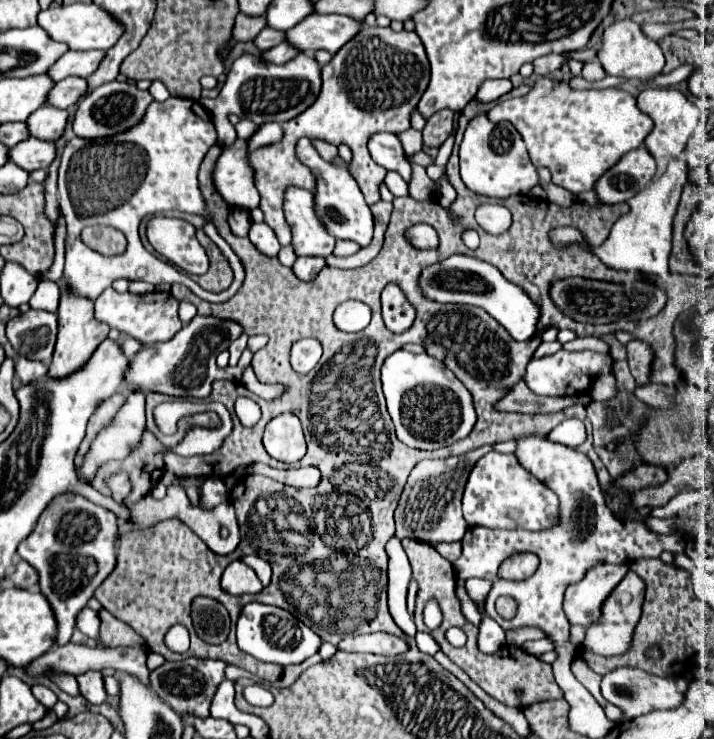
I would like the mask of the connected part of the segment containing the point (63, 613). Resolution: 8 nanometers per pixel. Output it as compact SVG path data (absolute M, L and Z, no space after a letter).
M60 496L40 516L34 532L20 544L18 554L40 572L40 590L48 596L56 620L60 620L58 644L66 644L76 628L76 616L88 604L94 590L116 568L118 518L114 512L88 502L82 496Z

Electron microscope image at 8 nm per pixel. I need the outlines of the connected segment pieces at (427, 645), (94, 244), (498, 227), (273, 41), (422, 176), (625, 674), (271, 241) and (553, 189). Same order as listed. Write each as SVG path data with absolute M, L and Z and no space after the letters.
M418 632L418 634L416 634L416 642L418 642L418 648L420 648L422 652L428 652L428 654L432 654L432 656L440 650L440 646L436 644L436 640L434 640L428 632L422 632L422 634Z
M94 226L84 230L84 244L100 254L116 256L126 250L126 238L120 230L108 226Z
M482 204L482 206L478 206L476 220L490 234L504 234L512 224L512 216L510 216L508 208L500 206L500 204Z
M264 28L264 32L260 32L260 36L254 40L254 44L260 50L270 50L270 48L282 44L284 40L286 40L286 32L280 32L274 28Z
M410 163L412 167L412 178L408 182L410 188L410 196L416 200L426 200L430 196L434 196L436 192L436 184L426 176L426 168Z
M616 668L614 672L608 672L602 678L602 696L618 706L624 714L624 720L632 720L638 716L644 716L652 710L664 710L664 708L676 708L684 700L684 692L688 688L688 682L684 678L660 678L652 676L640 668Z
M252 222L248 238L252 240L252 244L256 244L256 248L260 248L260 252L268 256L276 256L280 250L280 242L266 222Z
M550 182L550 184L542 184L542 188L544 188L544 192L546 192L546 198L548 198L550 202L562 206L562 208L572 206L572 204L578 200L572 192L568 192L568 190L552 184L552 182Z

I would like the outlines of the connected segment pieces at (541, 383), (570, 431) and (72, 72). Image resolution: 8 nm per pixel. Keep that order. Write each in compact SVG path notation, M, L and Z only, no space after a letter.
M560 350L546 358L532 358L526 368L524 382L532 392L540 396L580 396L590 392L592 382L598 376L612 374L612 372L614 372L614 358L610 354L600 354L592 350L584 350L584 352Z
M569 418L564 420L564 424L558 424L550 432L548 438L552 442L558 442L558 444L564 444L570 448L578 448L586 440L586 428L584 428L583 422L577 418Z
M90 50L90 52L66 52L54 66L52 72L48 72L56 82L64 80L66 76L80 76L88 78L96 72L100 62L104 60L106 50Z

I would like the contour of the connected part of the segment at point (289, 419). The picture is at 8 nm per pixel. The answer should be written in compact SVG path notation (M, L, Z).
M292 412L278 414L266 424L264 430L266 452L280 462L298 462L306 454L304 432L300 420Z

